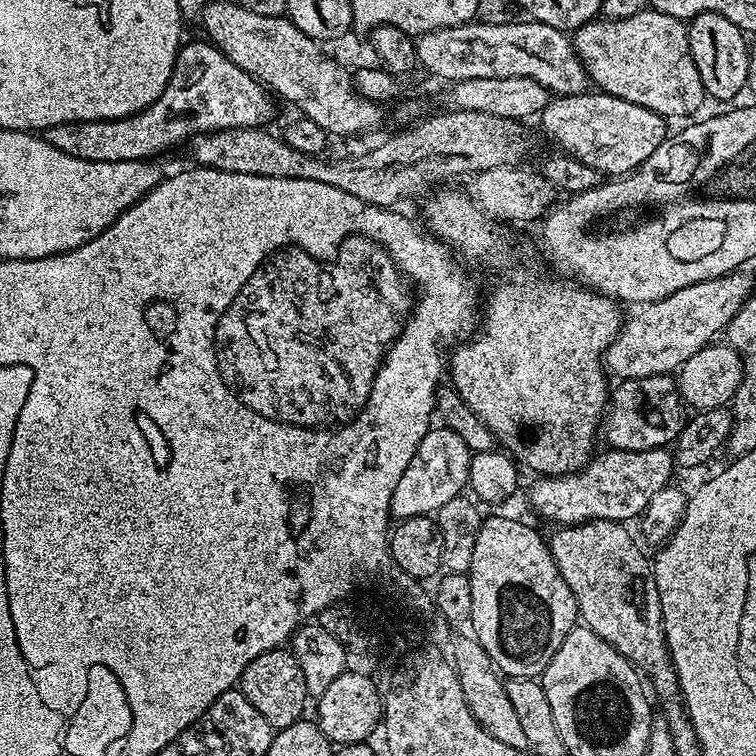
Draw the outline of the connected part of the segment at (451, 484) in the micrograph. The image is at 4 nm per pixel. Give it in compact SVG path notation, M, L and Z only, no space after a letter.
M443 426L431 427L419 442L414 457L407 463L391 492L390 514L401 520L436 513L465 491L471 476L471 457L472 453L458 434Z

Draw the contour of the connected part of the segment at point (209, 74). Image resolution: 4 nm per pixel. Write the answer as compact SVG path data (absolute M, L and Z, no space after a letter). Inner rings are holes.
M204 38L199 39L192 40L189 44L188 41L181 43L174 70L170 74L170 82L166 82L166 90L162 90L160 97L150 107L135 112L133 116L123 116L117 120L75 120L50 126L43 129L42 138L50 142L50 146L62 150L62 154L74 154L74 158L86 158L90 162L126 162L152 158L155 157L155 152L168 152L179 144L187 145L205 132L267 125L267 120L276 112L277 101L273 93L253 76L246 74L246 70L234 66L234 62L222 55L215 44Z

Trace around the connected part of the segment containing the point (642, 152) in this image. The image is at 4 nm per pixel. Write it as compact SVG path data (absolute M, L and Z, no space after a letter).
M585 90L573 96L557 95L549 99L548 105L538 117L538 123L544 132L557 144L561 153L567 154L581 164L594 169L597 174L608 178L619 178L636 167L666 138L664 132L665 117L654 110L646 110L646 106L634 106L634 102L626 102L622 98L599 90Z

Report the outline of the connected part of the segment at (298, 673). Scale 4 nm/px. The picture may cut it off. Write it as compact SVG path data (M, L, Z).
M281 646L274 650L266 650L266 654L258 654L254 662L250 662L242 670L238 690L270 722L273 730L290 726L295 720L305 715L304 707L308 704L308 673L298 666L298 658L287 647Z

